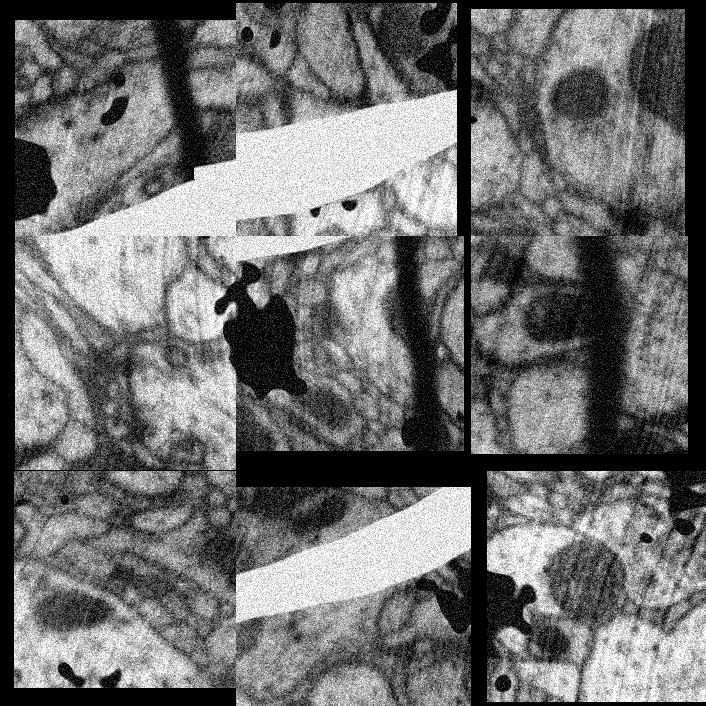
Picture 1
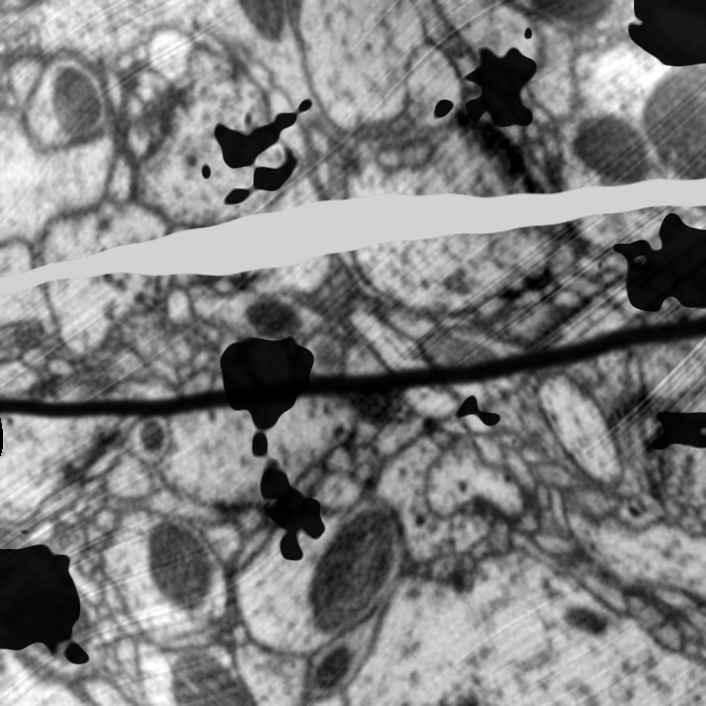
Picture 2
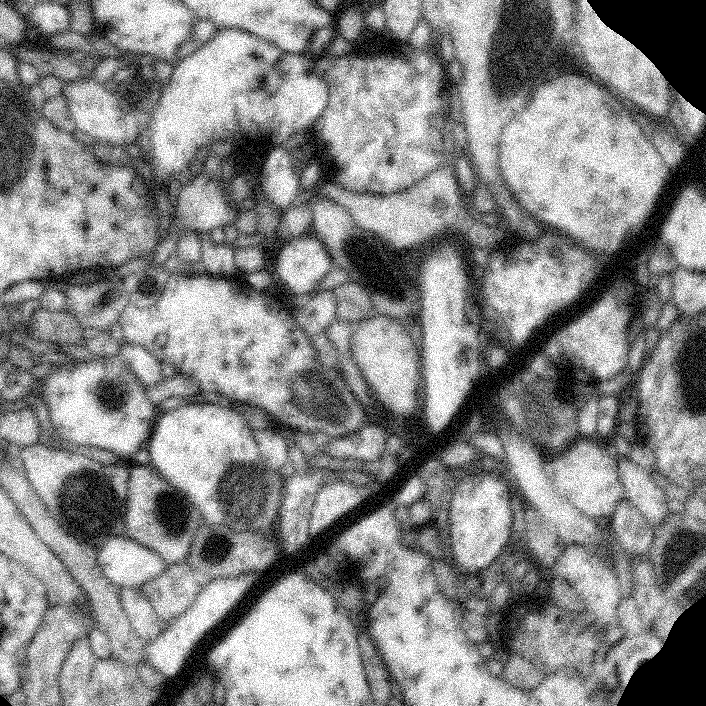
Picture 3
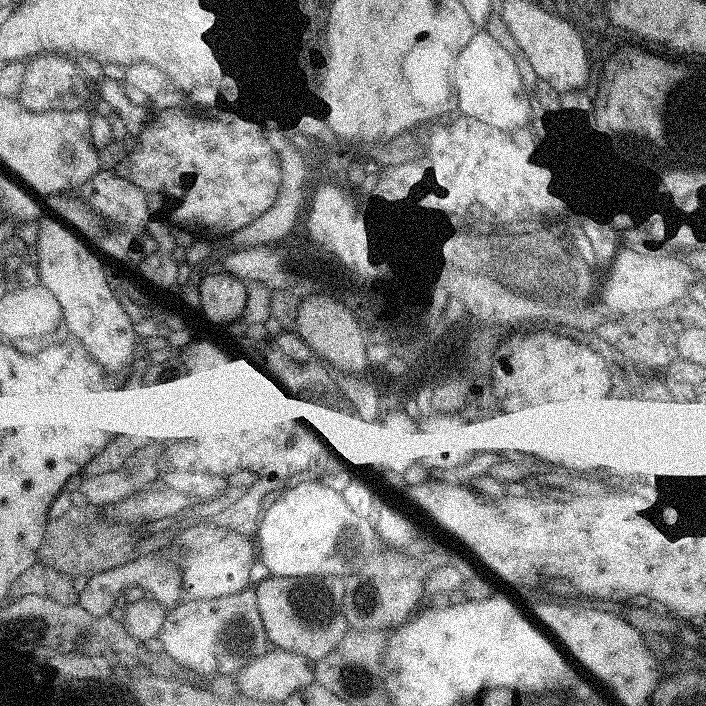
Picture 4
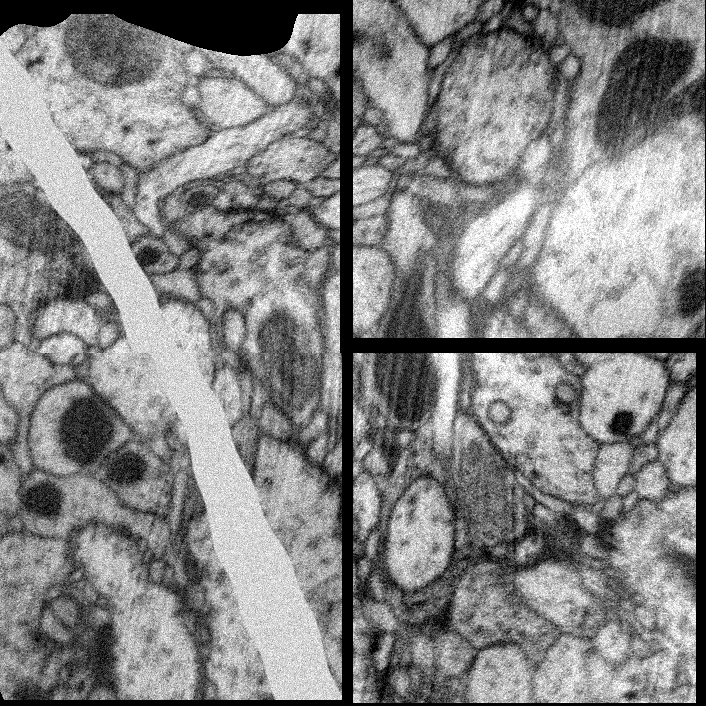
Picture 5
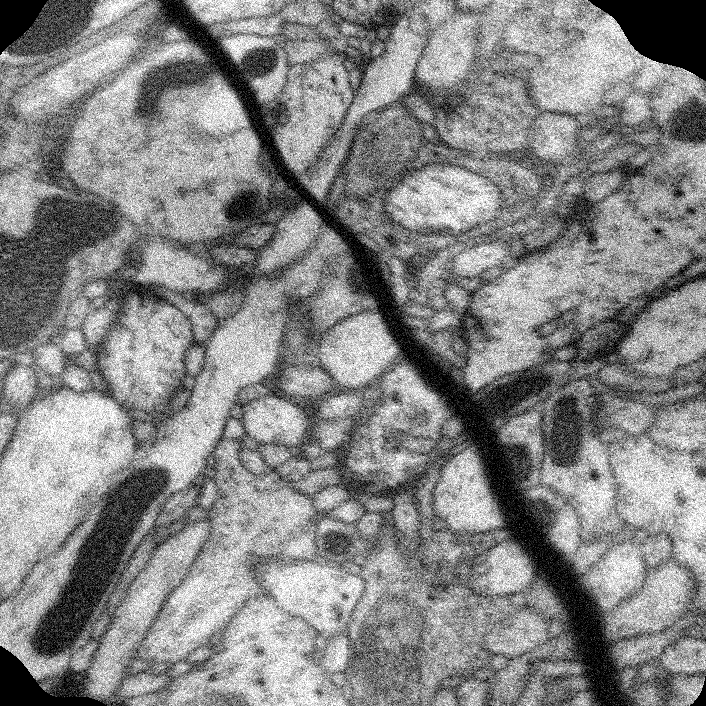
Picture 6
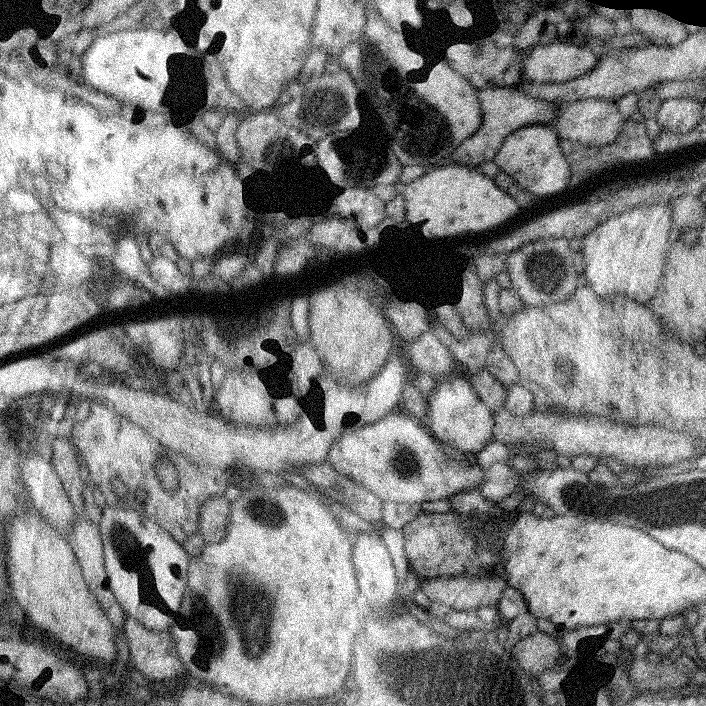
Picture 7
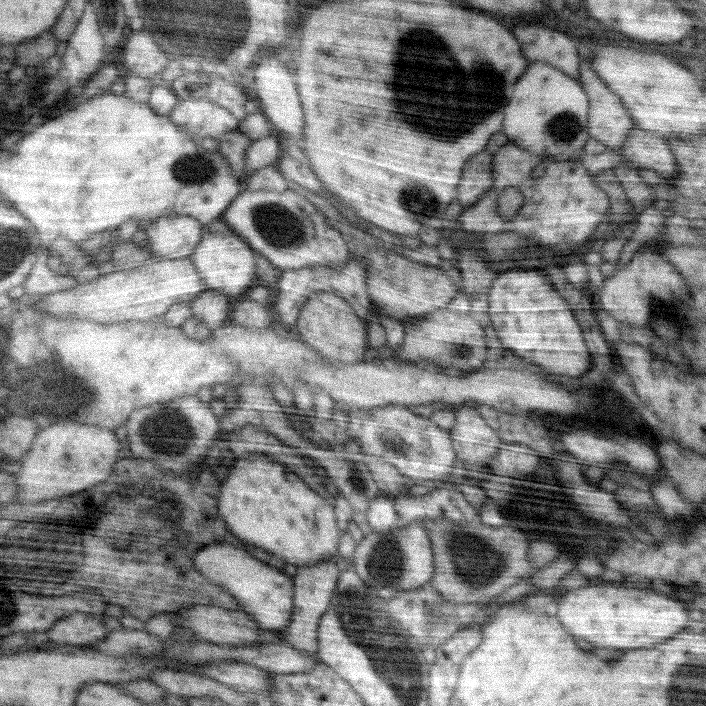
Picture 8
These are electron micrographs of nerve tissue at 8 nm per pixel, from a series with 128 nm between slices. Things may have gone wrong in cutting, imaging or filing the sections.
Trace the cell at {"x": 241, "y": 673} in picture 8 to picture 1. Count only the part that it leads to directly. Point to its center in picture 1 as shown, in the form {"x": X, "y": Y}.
{"x": 560, "y": 681}

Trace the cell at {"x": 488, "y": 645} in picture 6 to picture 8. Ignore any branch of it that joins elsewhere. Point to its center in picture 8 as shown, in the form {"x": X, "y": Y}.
{"x": 216, "y": 625}

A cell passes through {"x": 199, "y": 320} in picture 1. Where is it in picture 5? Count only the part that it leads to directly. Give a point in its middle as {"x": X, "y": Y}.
{"x": 619, "y": 393}

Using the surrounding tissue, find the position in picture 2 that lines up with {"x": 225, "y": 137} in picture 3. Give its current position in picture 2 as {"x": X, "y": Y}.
{"x": 126, "y": 330}

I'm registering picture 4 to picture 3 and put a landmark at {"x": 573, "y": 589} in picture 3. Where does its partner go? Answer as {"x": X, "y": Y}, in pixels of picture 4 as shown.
{"x": 701, "y": 360}

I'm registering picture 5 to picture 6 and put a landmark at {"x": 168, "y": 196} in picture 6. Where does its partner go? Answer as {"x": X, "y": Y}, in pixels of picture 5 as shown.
{"x": 595, "y": 231}

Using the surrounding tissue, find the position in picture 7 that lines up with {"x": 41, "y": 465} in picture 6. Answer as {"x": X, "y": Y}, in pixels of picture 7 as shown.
{"x": 599, "y": 587}

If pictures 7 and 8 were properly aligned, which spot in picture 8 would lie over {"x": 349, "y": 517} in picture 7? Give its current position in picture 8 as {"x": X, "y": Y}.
{"x": 324, "y": 177}

